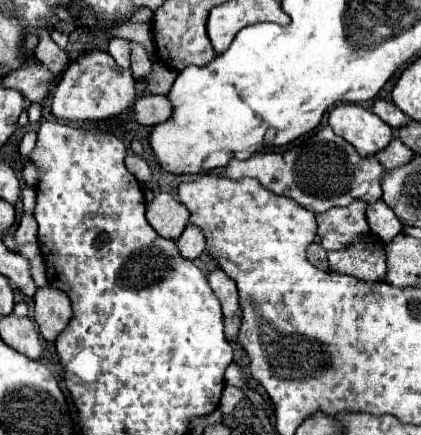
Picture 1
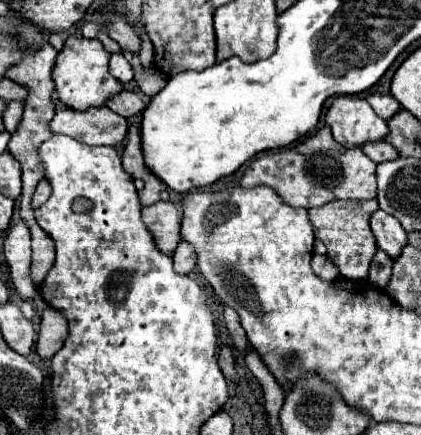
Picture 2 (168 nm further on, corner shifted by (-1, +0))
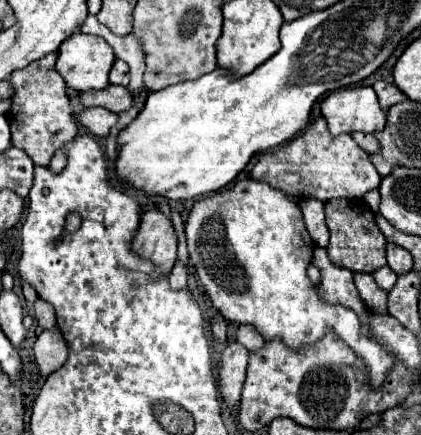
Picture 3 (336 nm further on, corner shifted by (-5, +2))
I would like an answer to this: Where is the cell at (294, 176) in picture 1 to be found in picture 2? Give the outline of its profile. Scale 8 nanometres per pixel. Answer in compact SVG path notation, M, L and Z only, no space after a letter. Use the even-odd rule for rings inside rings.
M323 126L307 140L287 148L265 152L253 158L241 178L241 186L253 188L257 184L271 186L293 208L319 208L333 200L369 200L377 196L375 184L377 164L363 154L361 148L343 148L333 140L331 128Z

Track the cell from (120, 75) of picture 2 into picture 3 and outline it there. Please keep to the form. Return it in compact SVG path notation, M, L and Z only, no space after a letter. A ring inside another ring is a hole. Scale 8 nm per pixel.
M115 60L111 72L109 72L109 82L111 84L119 84L119 86L127 86L129 84L129 66L123 60Z

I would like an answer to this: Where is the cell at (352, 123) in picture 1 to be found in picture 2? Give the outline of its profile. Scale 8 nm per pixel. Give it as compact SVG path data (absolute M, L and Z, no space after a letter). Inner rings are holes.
M337 96L327 110L325 122L333 130L333 138L345 148L357 148L365 142L385 140L389 126L381 120L365 98Z

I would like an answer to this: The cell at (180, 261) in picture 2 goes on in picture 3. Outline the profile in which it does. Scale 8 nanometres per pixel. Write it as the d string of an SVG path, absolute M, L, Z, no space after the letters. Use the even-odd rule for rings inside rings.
M177 262L177 264L173 266L173 270L171 270L171 274L169 274L169 284L171 284L171 288L175 288L175 290L187 286L187 268L185 268L181 262Z

